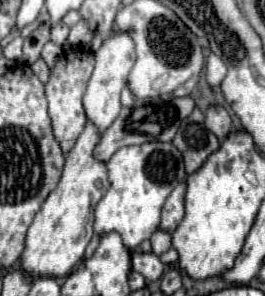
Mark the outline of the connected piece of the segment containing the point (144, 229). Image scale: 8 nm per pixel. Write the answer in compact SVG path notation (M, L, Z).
M147 142L143 146L119 148L107 162L109 190L95 208L95 232L99 236L105 236L107 232L119 232L127 250L137 248L159 228L159 216L165 198L179 182L185 180L185 176L181 152L173 144Z

